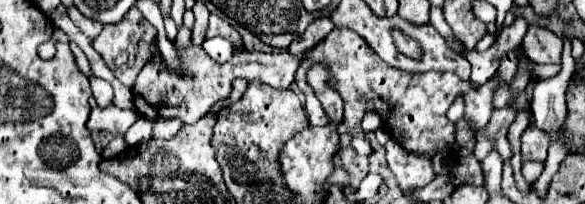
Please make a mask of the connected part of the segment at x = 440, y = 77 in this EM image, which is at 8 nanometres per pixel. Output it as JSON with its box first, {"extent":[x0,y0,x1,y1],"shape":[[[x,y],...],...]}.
{"extent":[295,28,497,154],"shape":[[[335,28],[323,42],[319,42],[319,46],[315,46],[315,48],[311,48],[311,50],[307,50],[306,59],[301,64],[301,66],[297,70],[297,74],[295,74],[295,84],[299,86],[306,98],[305,105],[307,101],[311,101],[311,96],[315,96],[314,91],[308,85],[306,80],[307,70],[316,63],[321,64],[329,64],[329,70],[332,76],[332,80],[330,85],[334,87],[335,90],[339,90],[341,92],[341,96],[343,96],[343,100],[345,100],[345,120],[343,120],[343,124],[349,128],[349,130],[353,130],[353,128],[359,128],[361,126],[361,120],[363,120],[363,116],[365,116],[365,112],[375,112],[375,114],[379,114],[381,116],[381,120],[383,120],[383,128],[385,128],[385,132],[395,140],[395,142],[399,142],[407,152],[411,152],[411,154],[433,154],[433,152],[449,152],[451,150],[451,142],[455,142],[455,122],[451,122],[449,118],[447,118],[447,110],[449,110],[449,106],[455,102],[455,98],[457,96],[461,96],[463,100],[465,100],[465,114],[467,114],[467,118],[471,118],[471,126],[475,126],[475,130],[481,130],[481,128],[485,128],[487,126],[487,122],[489,122],[489,118],[491,118],[491,112],[493,112],[493,106],[491,106],[491,100],[493,100],[493,92],[495,92],[495,88],[497,88],[497,80],[491,80],[491,82],[487,82],[487,84],[483,84],[479,90],[471,90],[469,86],[467,86],[467,82],[463,82],[463,80],[459,80],[457,78],[457,74],[453,74],[453,72],[425,72],[425,74],[409,74],[409,82],[403,82],[403,72],[401,70],[397,70],[397,68],[393,68],[393,66],[389,66],[389,64],[385,64],[369,46],[367,46],[367,42],[359,36],[359,34],[355,34],[353,30],[347,30],[347,28]]]}

